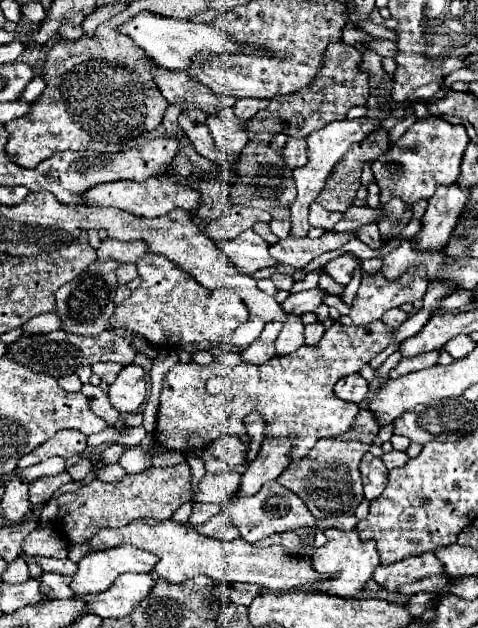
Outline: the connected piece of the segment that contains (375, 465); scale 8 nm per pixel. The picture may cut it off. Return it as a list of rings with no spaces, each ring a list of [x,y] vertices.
[[[366,453],[362,457],[362,463],[360,463],[360,473],[362,473],[362,483],[364,483],[364,497],[368,501],[380,497],[380,493],[384,491],[386,487],[386,477],[388,477],[388,469],[384,467],[382,459]]]

